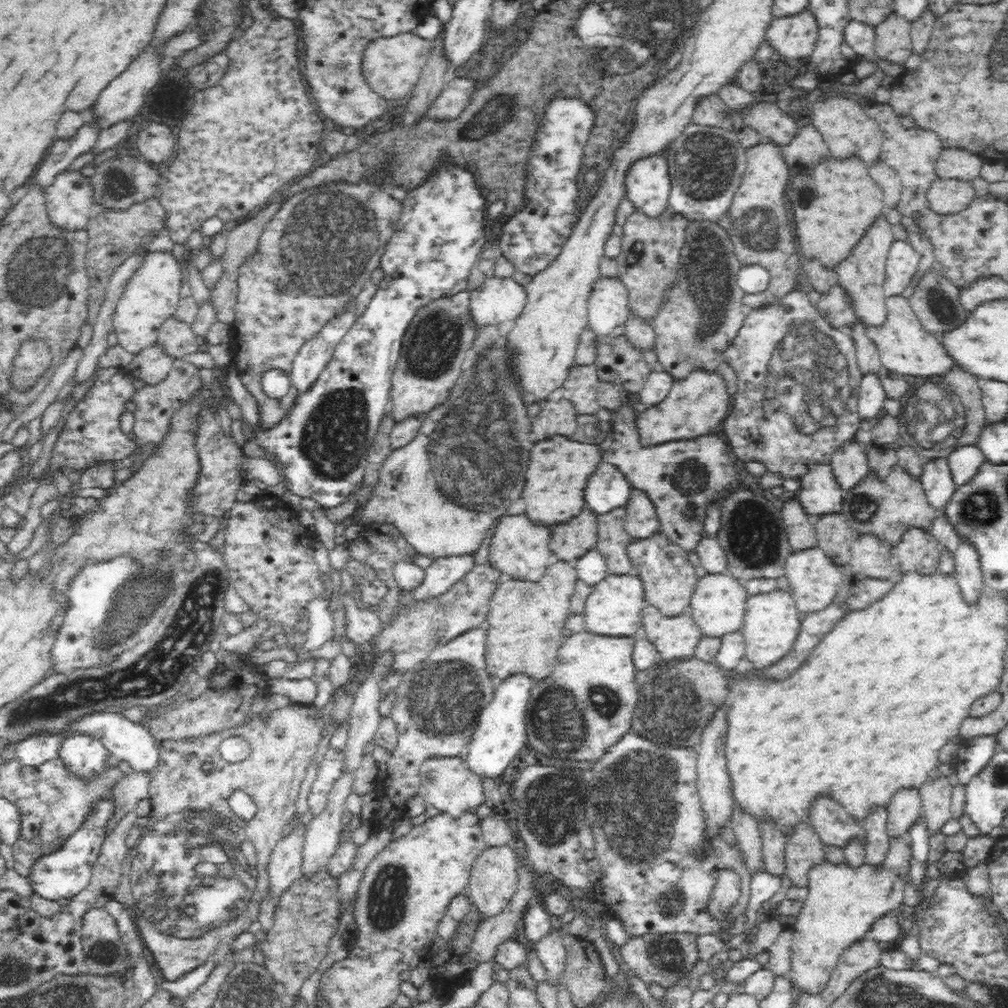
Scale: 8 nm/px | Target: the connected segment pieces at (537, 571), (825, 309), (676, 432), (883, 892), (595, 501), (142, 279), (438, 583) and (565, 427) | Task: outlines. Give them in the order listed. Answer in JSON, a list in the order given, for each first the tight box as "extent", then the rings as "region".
[{"extent":[489,511,558,580],"region":[[[526,511],[508,516],[504,514],[498,519],[490,546],[489,563],[502,570],[505,577],[540,580],[546,568],[558,560],[549,548],[555,525],[536,521]]]},{"extent":[815,285,855,329],"region":[[[838,285],[834,286],[828,294],[821,295],[815,306],[820,316],[834,329],[852,326],[855,316],[849,305],[849,297]]]},{"extent":[638,368,733,443],"region":[[[697,368],[684,378],[674,379],[672,390],[656,406],[638,414],[642,443],[662,442],[662,440],[678,440],[678,438],[694,438],[702,434],[710,434],[712,428],[720,426],[732,411],[733,395],[728,389],[728,379],[716,369]]]},{"extent":[785,835,911,996],"region":[[[904,835],[901,839],[892,840],[887,860],[878,868],[866,864],[852,868],[846,864],[826,862],[810,870],[807,898],[803,901],[796,920],[791,924],[794,929],[790,938],[791,963],[785,978],[789,979],[794,992],[805,996],[818,996],[823,988],[826,988],[830,975],[846,948],[866,939],[866,934],[881,916],[894,912],[894,908],[902,908],[903,900],[906,900],[906,888],[911,885],[910,866],[911,840],[908,835]]]},{"extent":[586,460,633,514],"region":[[[602,460],[590,488],[586,490],[586,504],[598,514],[626,506],[633,486],[628,477],[616,465]]]},{"extent":[113,250,186,355],"region":[[[170,250],[146,251],[140,266],[128,280],[113,314],[113,331],[118,342],[132,355],[157,344],[161,326],[173,318],[181,299],[186,272],[181,260]]]},{"extent":[407,551,478,598],"region":[[[468,551],[466,554],[448,554],[435,556],[432,564],[425,569],[425,580],[414,592],[407,593],[407,598],[427,597],[444,594],[450,586],[461,580],[478,566],[478,551]]]},{"extent":[534,399,579,440],"region":[[[560,399],[558,402],[544,400],[541,411],[534,421],[536,440],[546,440],[554,435],[572,437],[579,425],[578,415],[571,400]]]}]

